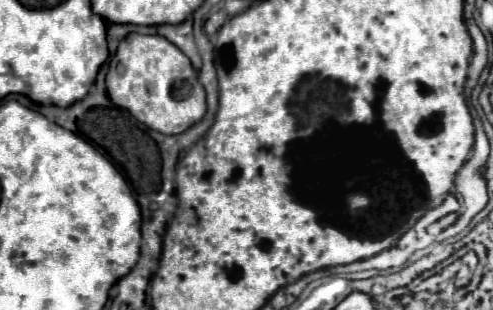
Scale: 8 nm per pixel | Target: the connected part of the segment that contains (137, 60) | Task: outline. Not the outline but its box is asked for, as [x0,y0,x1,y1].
[107,32,207,134]

